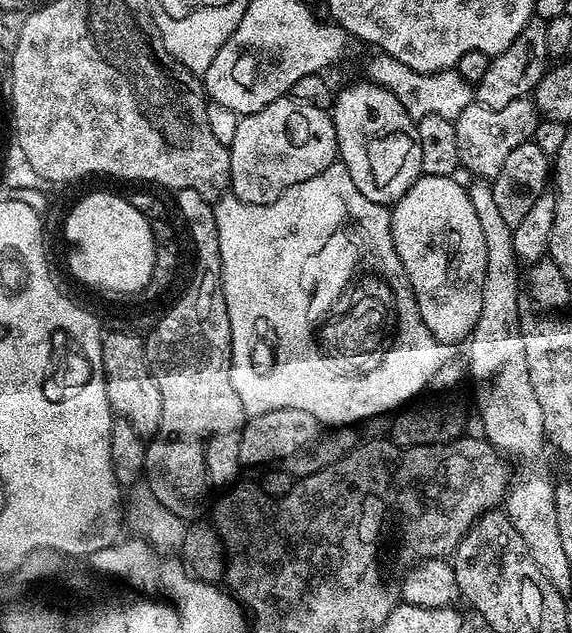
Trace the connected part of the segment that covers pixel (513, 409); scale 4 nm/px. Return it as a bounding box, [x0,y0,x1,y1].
[466,179,545,458]

